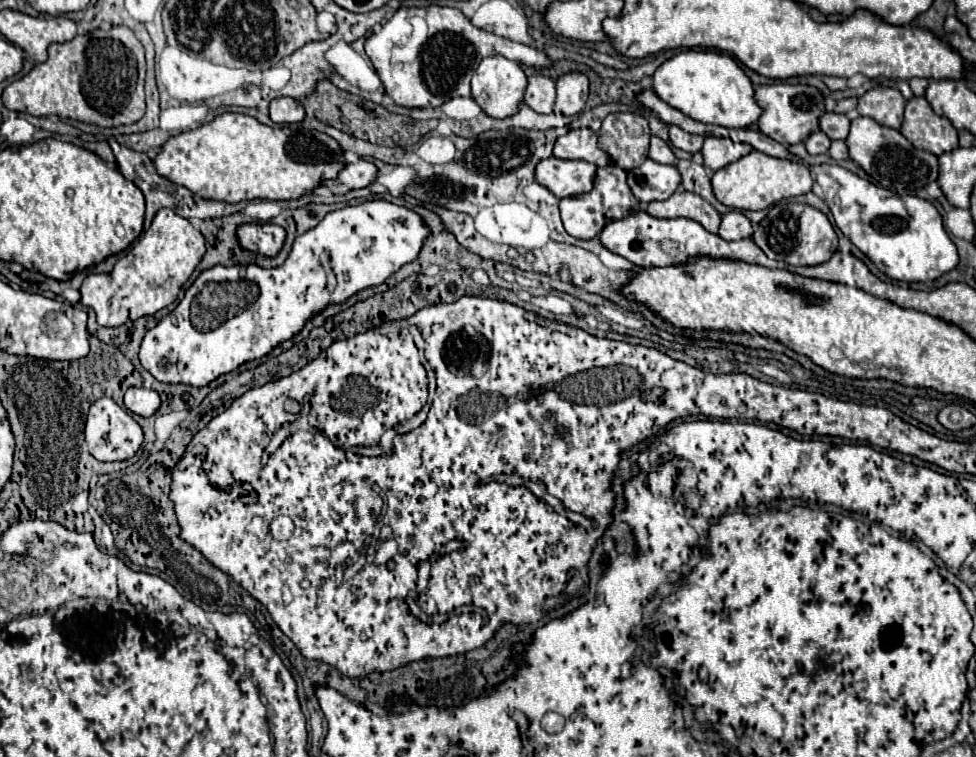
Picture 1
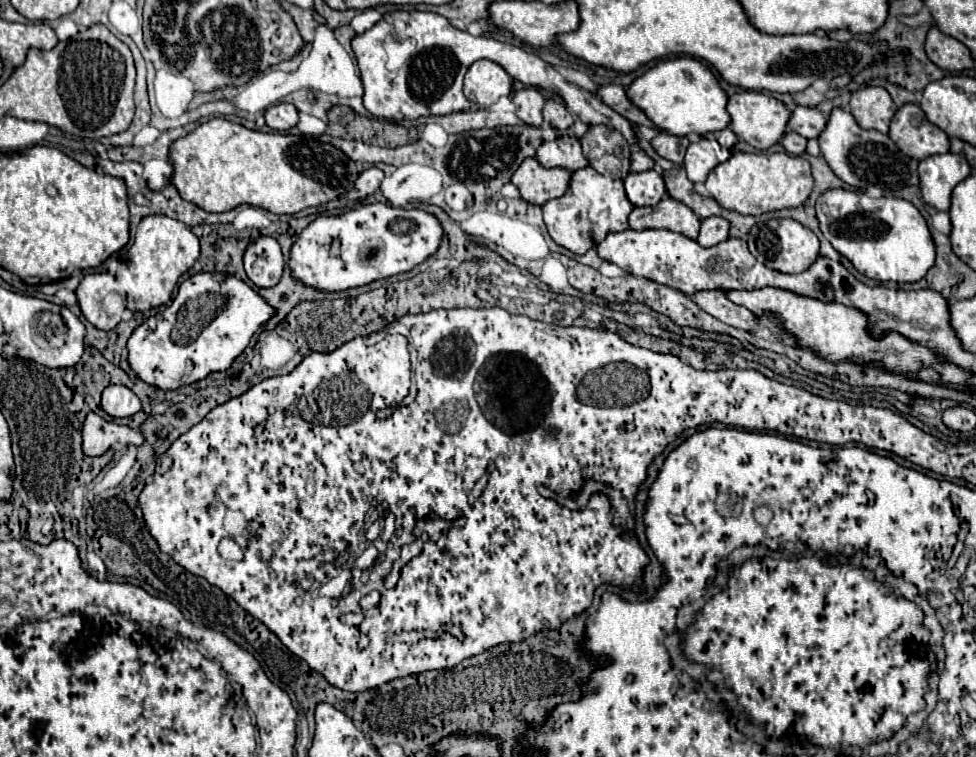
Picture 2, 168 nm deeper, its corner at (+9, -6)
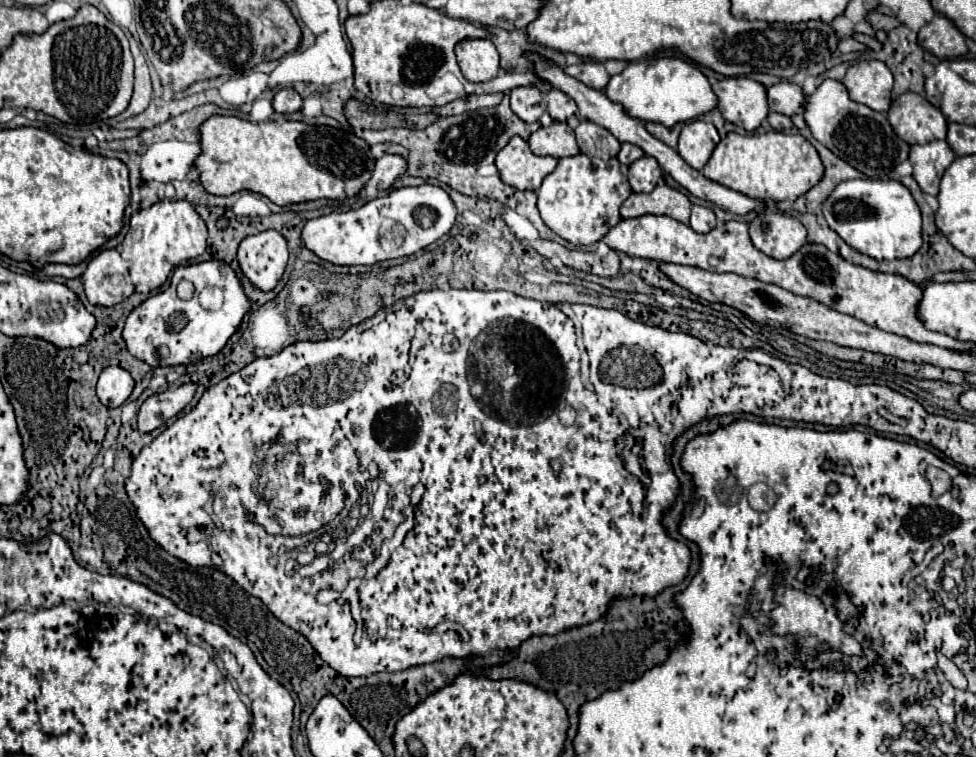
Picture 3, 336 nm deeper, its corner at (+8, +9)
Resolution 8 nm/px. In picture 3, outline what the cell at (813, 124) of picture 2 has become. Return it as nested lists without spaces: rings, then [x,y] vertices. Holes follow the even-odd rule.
[[[778,82],[768,86],[766,98],[768,98],[768,108],[772,112],[780,112],[786,116],[802,112],[802,104],[806,102],[802,88],[792,82]]]

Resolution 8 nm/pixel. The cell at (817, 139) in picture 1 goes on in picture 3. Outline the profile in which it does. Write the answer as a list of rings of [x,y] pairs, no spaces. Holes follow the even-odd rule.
[[[770,112],[768,114],[768,124],[774,128],[774,130],[792,130],[792,120],[790,116],[784,116],[784,114],[778,114],[778,112]]]

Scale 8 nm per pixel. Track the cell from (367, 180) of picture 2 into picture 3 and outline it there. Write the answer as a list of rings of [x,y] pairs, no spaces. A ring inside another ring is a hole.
[[[384,154],[376,160],[374,174],[370,178],[370,184],[378,190],[390,190],[396,180],[400,180],[408,170],[408,160],[398,154]]]

